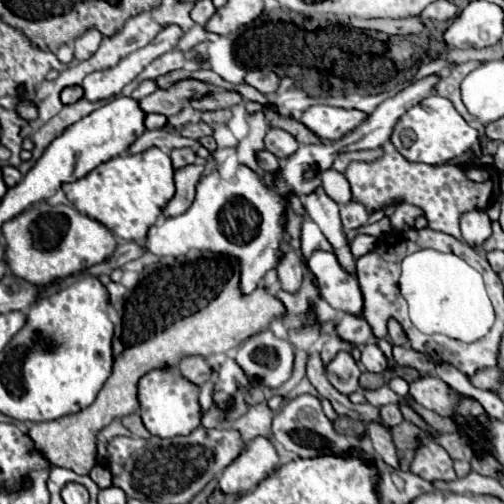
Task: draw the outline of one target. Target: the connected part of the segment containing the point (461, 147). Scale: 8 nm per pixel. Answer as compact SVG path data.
M427 96L413 108L409 108L395 124L391 132L391 144L397 148L401 156L405 156L409 162L423 162L431 166L447 164L453 158L467 152L475 142L479 140L479 134L475 128L471 128L463 116L455 110L447 98L441 96Z

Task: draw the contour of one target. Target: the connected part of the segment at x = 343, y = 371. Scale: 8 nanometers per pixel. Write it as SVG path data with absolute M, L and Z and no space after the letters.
M343 350L337 352L337 356L327 364L329 382L335 386L335 390L339 390L345 396L359 390L359 376L361 376L361 372L359 372L353 356Z

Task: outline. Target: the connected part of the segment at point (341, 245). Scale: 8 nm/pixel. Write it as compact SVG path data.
M319 186L315 192L311 192L305 198L305 210L311 216L311 220L321 228L321 232L327 236L327 240L333 244L341 266L353 274L355 272L355 258L349 252L349 244L347 244L345 232L341 228L339 204L335 200L331 200L325 194L325 190Z

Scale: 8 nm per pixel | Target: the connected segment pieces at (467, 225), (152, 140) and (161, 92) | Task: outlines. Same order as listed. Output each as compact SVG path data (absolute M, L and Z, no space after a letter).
M473 210L463 214L461 232L469 246L479 248L491 236L491 220L487 218L485 210Z
M145 130L143 136L139 136L131 148L129 148L129 154L139 154L151 146L157 146L157 148L165 148L165 150L173 150L173 148L185 148L185 146L197 146L199 142L193 140L193 138L185 138L181 134L175 134L175 132L167 132L167 130Z
M187 78L187 80L175 82L169 88L159 88L153 94L145 96L141 100L141 106L147 114L157 112L157 114L163 114L163 116L173 116L173 114L179 114L183 110L183 106L189 104L191 100L201 100L215 90L217 88L209 86L207 82Z

